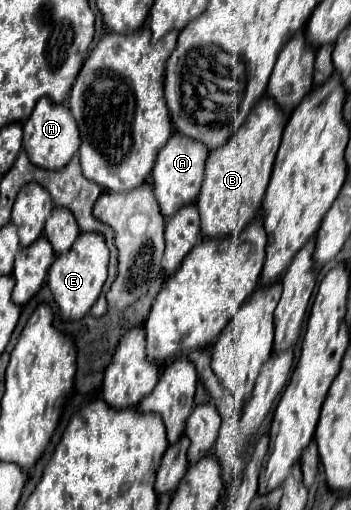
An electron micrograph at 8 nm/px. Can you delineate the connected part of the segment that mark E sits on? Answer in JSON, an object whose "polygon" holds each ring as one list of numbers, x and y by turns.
{"polygon":[[80,234,76,246,72,246,68,254,56,256,48,272,48,288,52,290,52,296,64,320,80,320,86,316,86,312,100,296,100,290,106,282,106,270,108,270,108,248,104,238,100,238,100,234]]}

